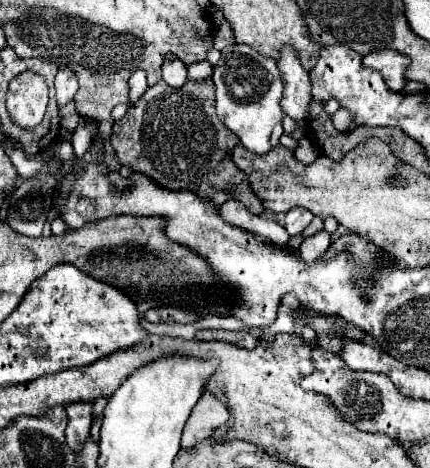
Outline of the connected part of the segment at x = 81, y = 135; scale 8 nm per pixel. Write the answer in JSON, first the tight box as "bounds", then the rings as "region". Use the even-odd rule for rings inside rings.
{"bounds":[71,117,97,157],"region":[[[81,117],[81,123],[77,125],[77,129],[73,131],[73,137],[71,137],[75,157],[81,157],[91,147],[93,131],[97,131],[97,121],[93,121],[89,117]]]}

